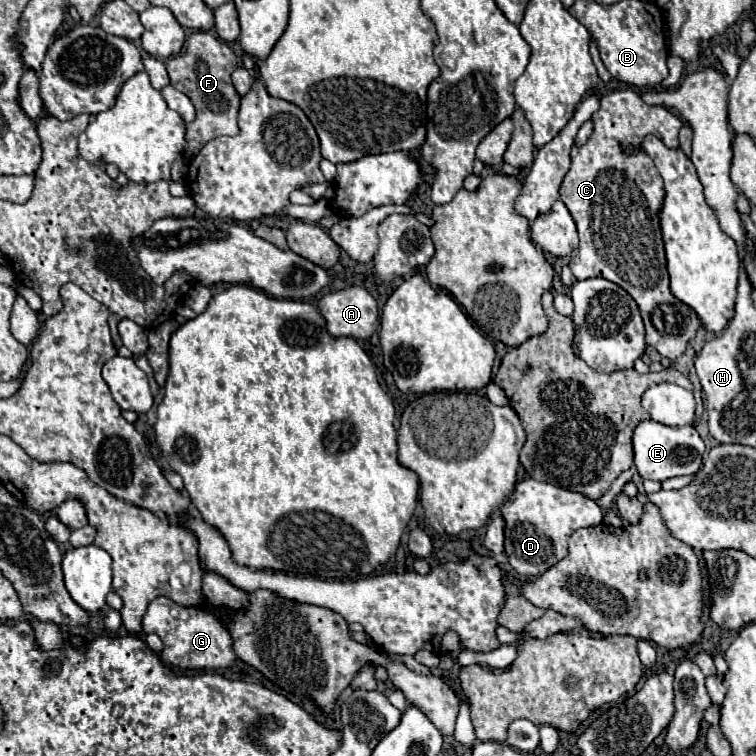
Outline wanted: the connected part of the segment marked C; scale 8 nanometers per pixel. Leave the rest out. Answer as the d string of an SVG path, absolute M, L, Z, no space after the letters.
M632 89L604 95L592 121L594 133L584 147L572 147L572 167L560 187L560 199L572 213L580 235L580 245L570 255L570 269L576 279L604 277L626 289L640 307L646 343L662 357L676 361L696 337L702 323L694 315L694 309L676 299L668 287L658 221L664 199L662 177L646 153L638 151L634 157L626 157L620 145L632 143L638 147L652 133L668 147L676 147L682 121L666 107L646 105Z

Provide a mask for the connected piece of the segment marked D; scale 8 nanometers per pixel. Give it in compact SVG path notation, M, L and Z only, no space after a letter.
M524 479L516 485L512 497L502 507L502 515L506 519L508 563L524 579L542 575L564 559L568 555L568 537L576 529L602 523L602 509L594 499L536 479Z

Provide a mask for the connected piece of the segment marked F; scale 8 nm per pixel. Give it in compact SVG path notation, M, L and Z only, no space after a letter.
M210 31L192 33L186 39L186 53L166 59L166 71L170 75L170 85L186 93L196 107L196 119L186 125L186 157L198 155L198 151L212 139L220 135L238 133L238 105L240 95L232 85L232 71L238 67L238 59L226 41L218 39Z

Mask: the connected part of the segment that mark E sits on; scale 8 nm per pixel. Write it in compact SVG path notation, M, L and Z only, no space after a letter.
M642 421L634 429L634 465L644 479L664 481L678 475L694 475L702 465L704 441L694 427L668 427L656 421Z

